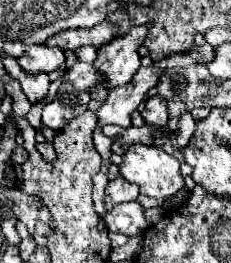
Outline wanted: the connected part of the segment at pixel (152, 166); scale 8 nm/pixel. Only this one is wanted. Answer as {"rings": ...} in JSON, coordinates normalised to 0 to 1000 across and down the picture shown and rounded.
{"rings":[[[576,548],[532,586],[515,654],[550,692],[593,700],[610,738],[680,753],[688,768],[766,738],[801,707],[766,601],[671,555]]]}

